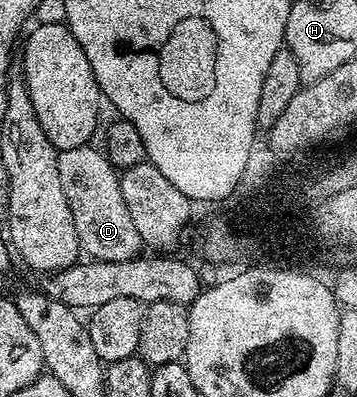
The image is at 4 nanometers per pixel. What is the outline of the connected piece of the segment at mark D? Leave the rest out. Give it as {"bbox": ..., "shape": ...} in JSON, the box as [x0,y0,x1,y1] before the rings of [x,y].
{"bbox":[57,144,142,261],"shape":[[[88,144],[78,149],[60,150],[57,155],[59,180],[63,182],[67,203],[71,203],[71,219],[75,219],[75,231],[79,235],[82,254],[95,261],[126,261],[142,252],[141,236],[139,231],[135,231],[135,223],[131,223],[131,211],[127,211],[127,203],[123,203],[118,170],[100,148],[93,148],[92,144]]]}

